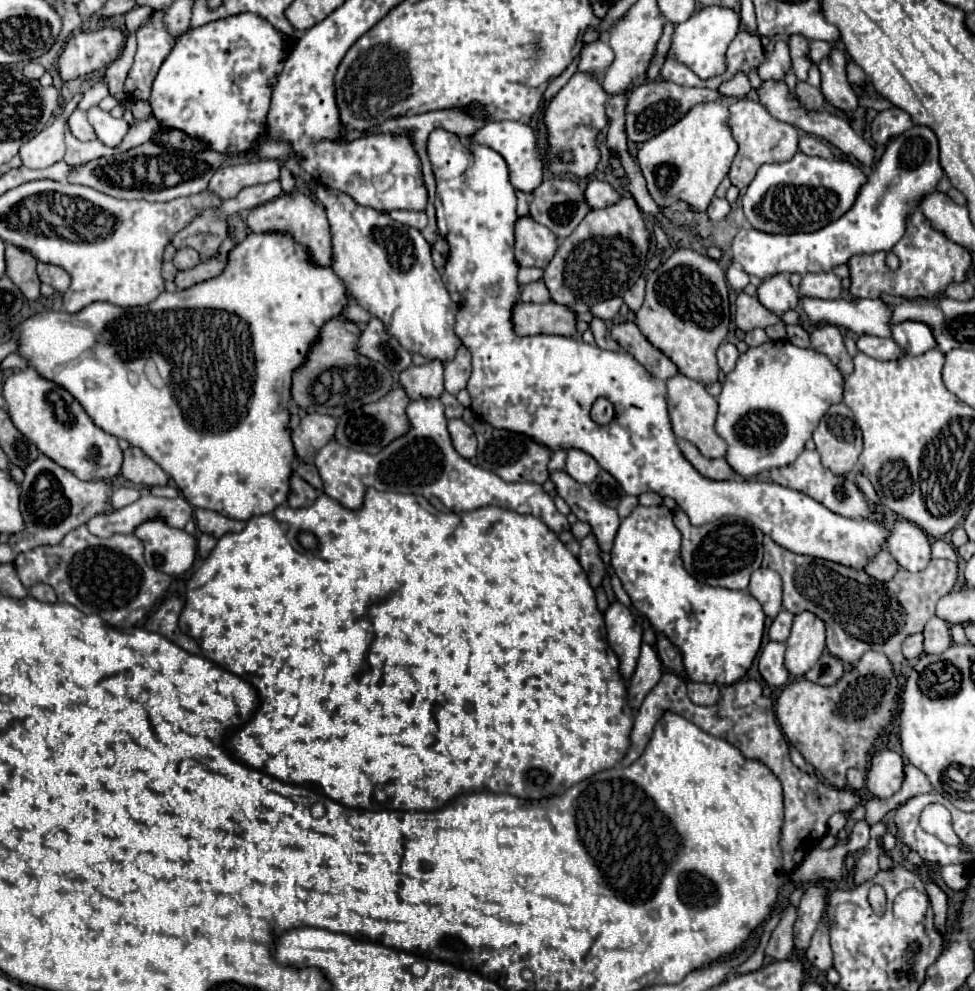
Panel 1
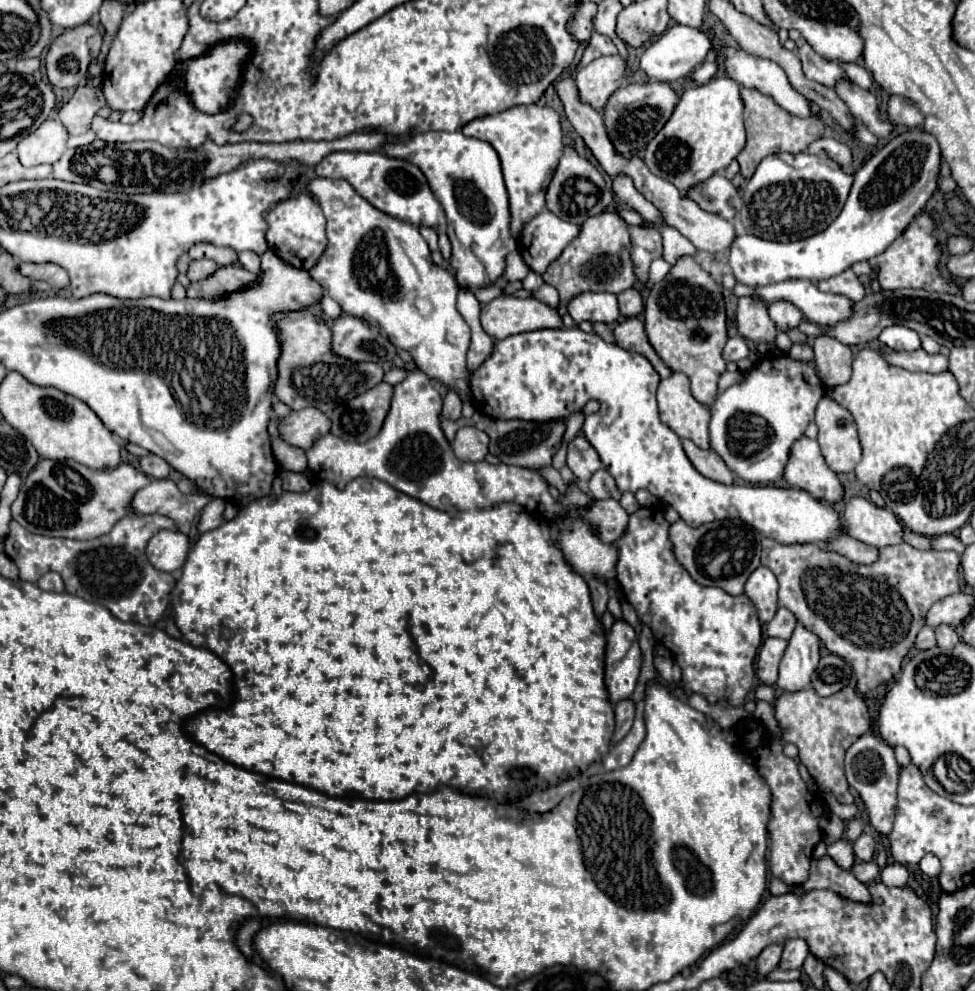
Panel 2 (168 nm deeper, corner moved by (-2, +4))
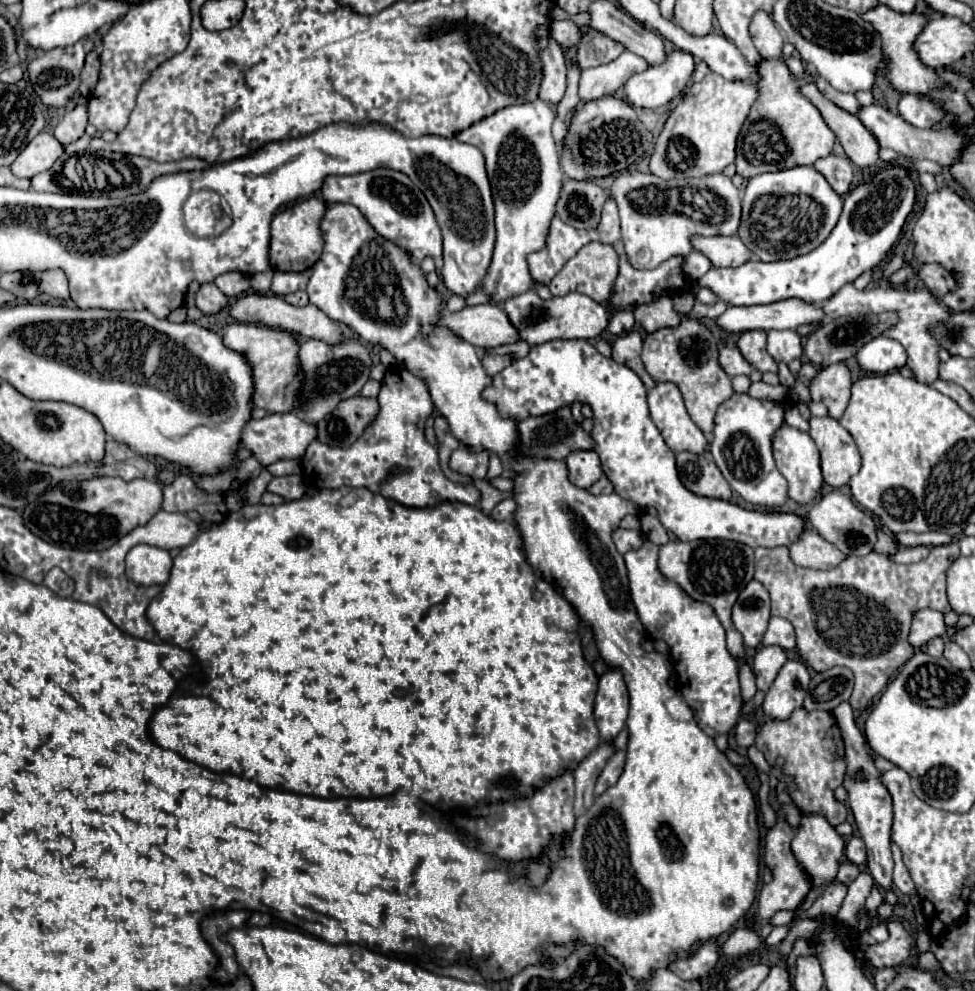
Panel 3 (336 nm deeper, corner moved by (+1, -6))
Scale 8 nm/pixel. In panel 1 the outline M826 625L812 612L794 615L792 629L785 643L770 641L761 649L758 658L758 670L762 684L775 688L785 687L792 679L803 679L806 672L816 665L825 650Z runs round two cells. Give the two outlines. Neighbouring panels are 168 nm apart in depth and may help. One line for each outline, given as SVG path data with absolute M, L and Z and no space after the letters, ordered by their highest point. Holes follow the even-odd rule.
M812 612L794 615L784 655L785 668L792 679L803 679L816 665L825 650L825 633L826 625Z
M770 641L759 653L758 670L762 684L771 687L773 690L781 686L785 687L792 680L785 668L785 652L785 643Z

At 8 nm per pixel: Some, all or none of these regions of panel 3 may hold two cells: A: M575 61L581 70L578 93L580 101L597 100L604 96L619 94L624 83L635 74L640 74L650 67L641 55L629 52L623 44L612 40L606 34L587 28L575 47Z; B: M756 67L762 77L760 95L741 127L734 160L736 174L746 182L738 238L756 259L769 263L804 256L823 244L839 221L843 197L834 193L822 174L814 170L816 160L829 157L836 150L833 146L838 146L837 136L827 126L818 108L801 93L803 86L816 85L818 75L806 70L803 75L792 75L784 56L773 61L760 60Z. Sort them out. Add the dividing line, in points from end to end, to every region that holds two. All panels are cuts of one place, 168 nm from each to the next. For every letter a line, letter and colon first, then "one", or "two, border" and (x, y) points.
A: two, border (625, 48), (610, 61), (581, 70)
B: two, border (813, 165), (796, 165), (778, 171), (759, 173), (753, 175), (746, 182)

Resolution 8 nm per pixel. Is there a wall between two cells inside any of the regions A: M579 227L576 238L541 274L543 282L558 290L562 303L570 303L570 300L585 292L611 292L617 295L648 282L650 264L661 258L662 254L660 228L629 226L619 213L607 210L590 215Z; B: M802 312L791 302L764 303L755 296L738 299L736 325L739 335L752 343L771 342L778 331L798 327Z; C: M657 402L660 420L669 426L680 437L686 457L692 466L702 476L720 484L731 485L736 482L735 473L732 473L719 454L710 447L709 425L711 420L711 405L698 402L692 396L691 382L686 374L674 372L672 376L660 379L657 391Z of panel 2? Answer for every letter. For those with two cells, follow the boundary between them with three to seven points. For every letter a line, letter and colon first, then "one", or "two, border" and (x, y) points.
A: two, border (628, 225), (630, 253), (634, 261), (638, 285)
B: two, border (767, 303), (767, 314), (779, 330)
C: two, border (681, 439), (688, 438), (702, 449), (710, 449)

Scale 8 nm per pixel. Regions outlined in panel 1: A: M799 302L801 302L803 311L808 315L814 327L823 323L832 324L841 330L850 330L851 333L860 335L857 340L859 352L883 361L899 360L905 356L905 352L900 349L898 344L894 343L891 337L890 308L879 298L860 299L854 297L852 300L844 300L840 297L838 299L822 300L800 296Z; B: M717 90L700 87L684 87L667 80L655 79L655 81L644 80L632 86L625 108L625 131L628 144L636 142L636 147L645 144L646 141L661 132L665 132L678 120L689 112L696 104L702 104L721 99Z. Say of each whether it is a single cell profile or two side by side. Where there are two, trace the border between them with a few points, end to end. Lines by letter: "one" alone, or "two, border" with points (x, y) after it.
A: two, border (860, 335), (871, 334), (890, 337)
B: one

